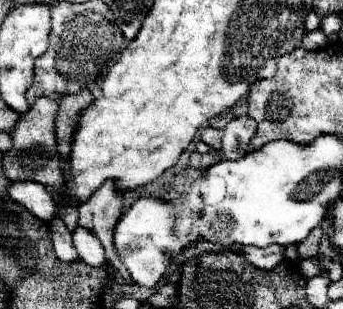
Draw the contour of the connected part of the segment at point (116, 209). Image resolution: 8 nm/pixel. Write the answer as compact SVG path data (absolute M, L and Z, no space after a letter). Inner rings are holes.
M106 180L98 190L94 190L94 194L86 202L78 204L80 216L78 224L92 230L100 238L106 250L106 262L119 272L123 284L130 284L132 280L112 246L112 230L118 218L122 216L122 208L124 208L122 190L118 190L114 180Z

